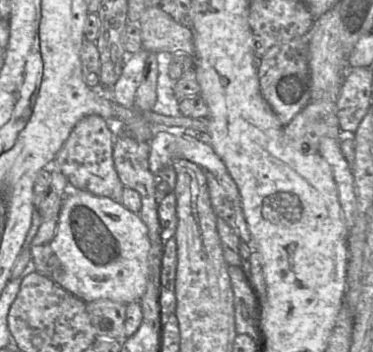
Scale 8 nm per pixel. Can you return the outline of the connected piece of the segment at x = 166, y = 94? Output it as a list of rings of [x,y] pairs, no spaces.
[[[159,52],[157,54],[159,75],[157,81],[157,101],[153,111],[168,117],[179,117],[179,101],[175,97],[174,83],[169,76],[169,62],[172,54]]]

